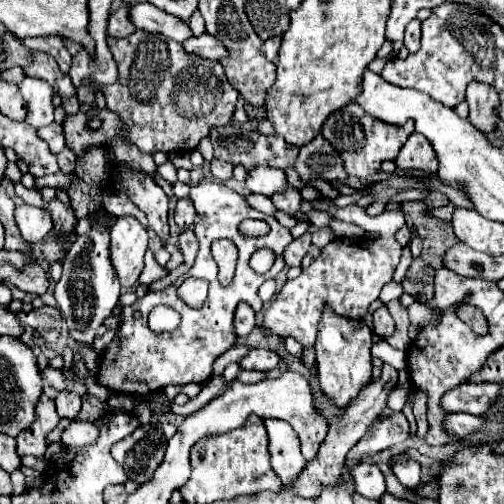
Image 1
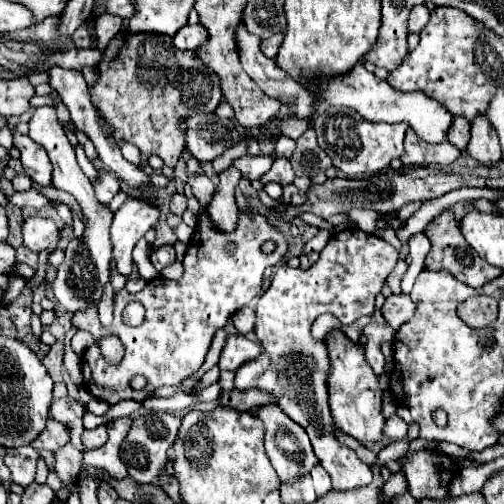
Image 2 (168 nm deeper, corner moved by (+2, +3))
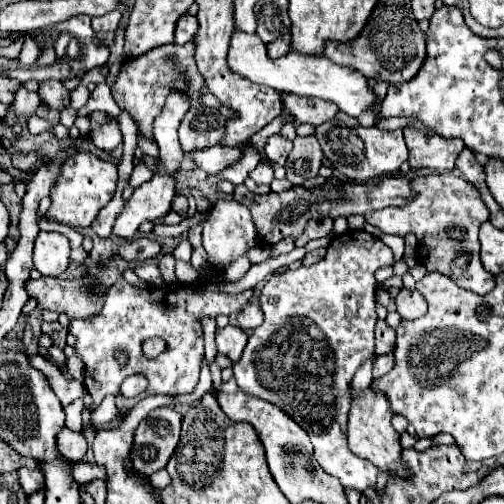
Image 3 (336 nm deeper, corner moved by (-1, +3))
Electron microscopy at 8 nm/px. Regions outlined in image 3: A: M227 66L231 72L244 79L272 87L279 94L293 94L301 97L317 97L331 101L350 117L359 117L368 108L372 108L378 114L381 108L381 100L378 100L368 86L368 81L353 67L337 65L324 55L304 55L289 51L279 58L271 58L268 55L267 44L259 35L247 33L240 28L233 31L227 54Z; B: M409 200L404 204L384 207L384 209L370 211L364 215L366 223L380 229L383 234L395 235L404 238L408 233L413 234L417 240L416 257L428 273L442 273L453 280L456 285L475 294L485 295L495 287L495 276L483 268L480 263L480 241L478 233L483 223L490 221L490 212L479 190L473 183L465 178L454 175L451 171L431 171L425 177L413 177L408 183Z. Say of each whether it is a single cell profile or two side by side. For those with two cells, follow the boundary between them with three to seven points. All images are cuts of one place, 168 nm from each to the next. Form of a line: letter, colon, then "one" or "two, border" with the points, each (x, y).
A: one
B: one

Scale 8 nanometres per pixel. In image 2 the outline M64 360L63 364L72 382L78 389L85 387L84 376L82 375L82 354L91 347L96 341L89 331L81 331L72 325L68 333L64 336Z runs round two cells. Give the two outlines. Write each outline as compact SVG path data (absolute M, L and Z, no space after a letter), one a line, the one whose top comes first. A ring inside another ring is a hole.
M72 325L68 333L64 336L64 360L63 364L67 370L67 373L72 379L72 382L76 385L78 389L85 387L84 376L82 375L82 356L76 354L73 348L71 348L70 340L77 333L79 328Z
M78 330L70 340L71 348L73 348L75 353L79 355L82 355L83 352L88 349L88 347L91 347L94 343L96 343L96 341L89 331Z

